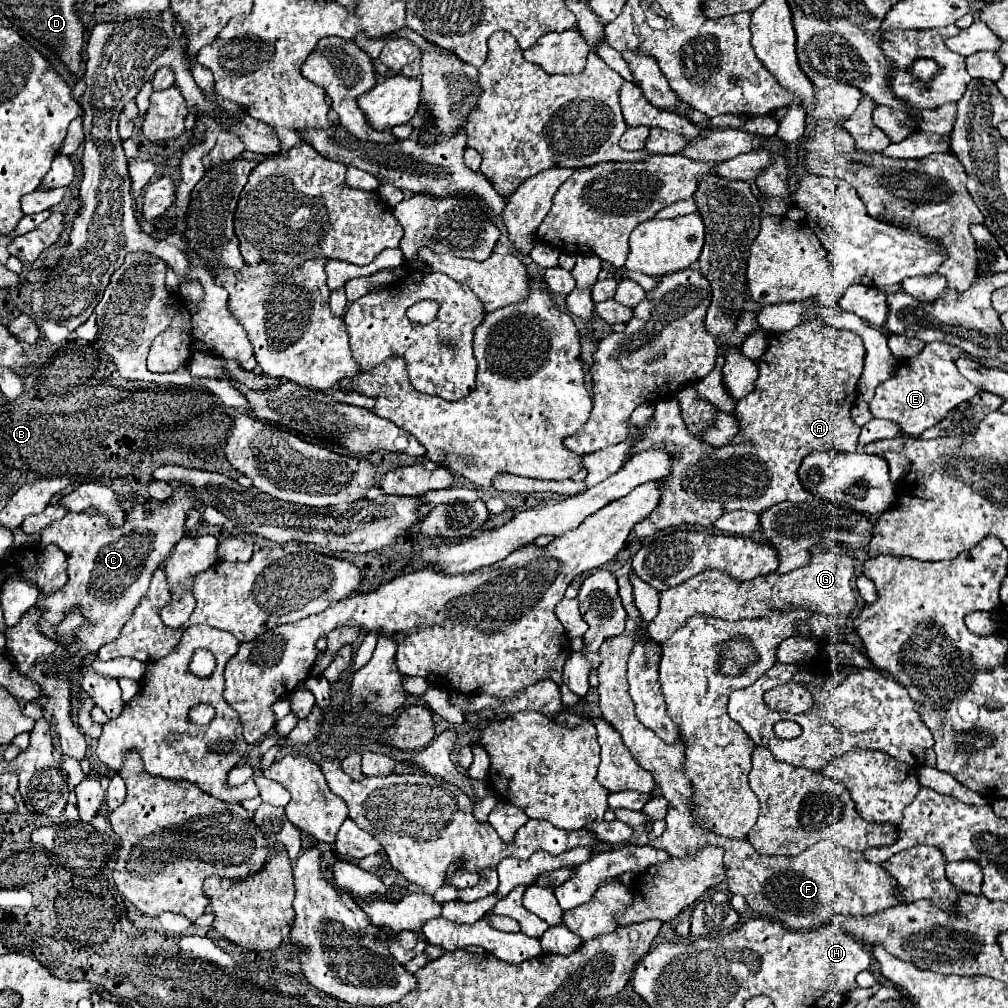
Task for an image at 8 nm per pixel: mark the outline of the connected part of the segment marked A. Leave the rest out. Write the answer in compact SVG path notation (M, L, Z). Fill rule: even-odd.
M811 320L789 332L771 334L767 352L759 360L755 360L759 366L755 390L743 400L739 400L735 408L735 418L739 418L741 422L741 434L737 434L737 442L731 442L723 448L709 448L709 444L703 444L689 434L675 398L659 400L655 404L655 414L649 422L649 428L643 430L639 442L633 448L633 454L647 448L665 448L673 454L673 472L665 480L665 490L659 506L653 510L653 514L649 514L633 528L635 534L653 536L657 530L665 530L677 524L709 526L721 514L731 510L747 510L761 514L763 510L779 502L817 500L815 494L803 488L797 470L801 466L801 460L813 450L857 450L861 428L853 422L851 408L857 398L857 382L861 378L863 358L865 348L857 334L827 326L823 320Z

